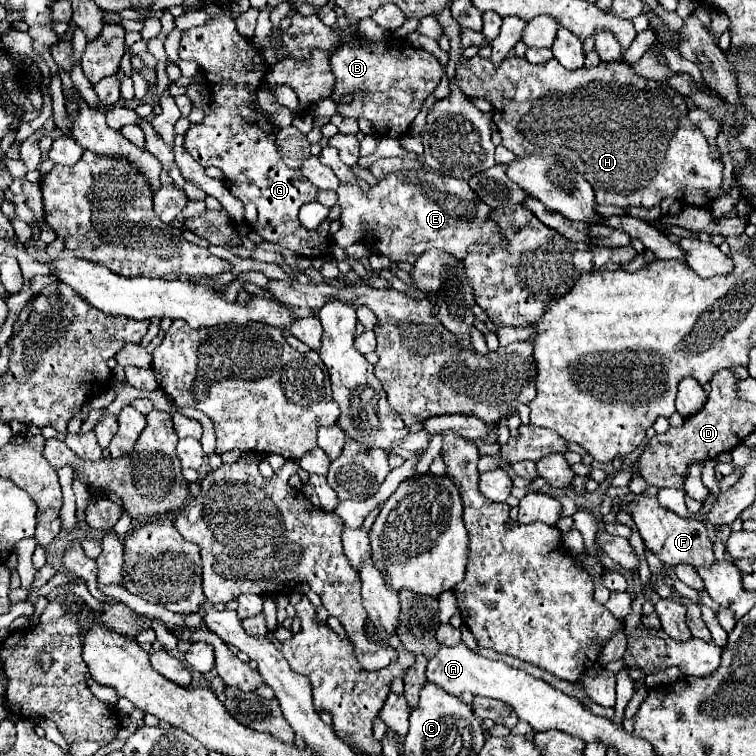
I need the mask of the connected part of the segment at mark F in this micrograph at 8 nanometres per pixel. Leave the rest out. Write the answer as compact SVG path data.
M636 496L632 502L622 504L622 510L632 516L646 548L650 548L664 564L676 566L676 564L692 564L698 566L710 566L714 558L714 544L708 538L708 530L700 520L694 518L680 518L678 514L662 508L656 500L656 496Z

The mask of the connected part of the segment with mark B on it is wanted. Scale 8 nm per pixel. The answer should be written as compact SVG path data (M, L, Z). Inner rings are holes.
M354 36L350 44L340 44L334 56L330 56L330 68L336 76L330 98L336 102L338 114L370 120L380 138L402 138L420 112L422 102L438 86L446 66L430 52L414 48L402 38L394 38L394 42L370 42L362 36ZM348 94L352 102L344 102Z

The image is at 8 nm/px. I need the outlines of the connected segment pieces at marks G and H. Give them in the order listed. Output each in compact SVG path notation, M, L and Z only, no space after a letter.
M216 14L210 24L182 32L180 58L194 60L200 66L212 92L210 114L184 134L186 152L204 168L216 166L222 170L226 188L244 204L246 224L266 242L276 242L306 258L328 256L332 250L328 224L338 220L340 208L332 208L330 218L316 230L306 230L298 222L300 206L314 202L318 188L300 170L292 170L282 162L276 146L280 128L256 106L256 92L268 72L262 50L236 30L236 22L228 14Z
M474 56L456 62L456 84L466 96L492 102L492 120L498 126L502 144L514 152L516 158L530 154L560 154L570 158L576 170L592 184L598 204L652 208L664 198L674 198L682 206L702 208L710 206L724 194L724 164L710 156L708 140L688 122L686 96L666 84L662 86L656 80L638 76L626 62L598 64L594 68L578 68L572 72L556 58L534 66L524 58L508 56L496 68L490 58Z

